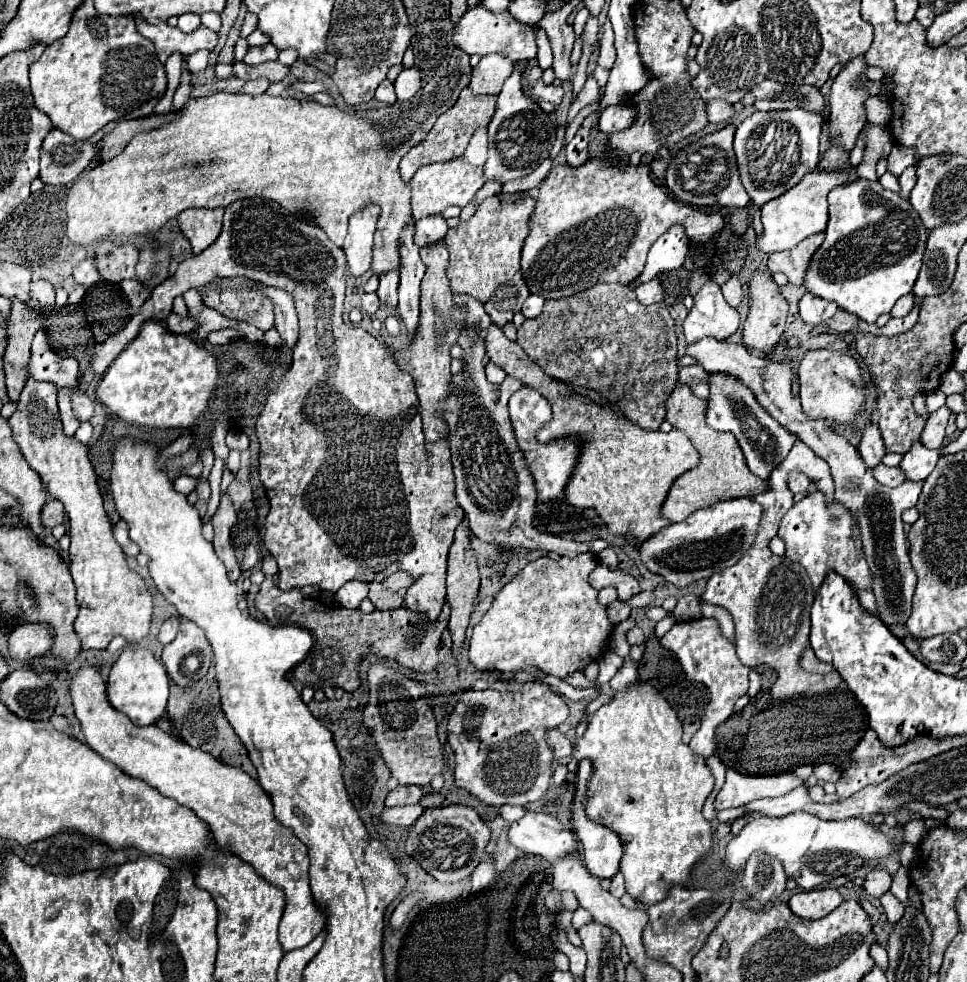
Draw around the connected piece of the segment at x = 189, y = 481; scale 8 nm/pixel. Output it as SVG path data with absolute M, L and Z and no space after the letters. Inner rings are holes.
M181 475L179 479L175 479L173 489L175 489L177 493L189 495L189 493L195 489L195 479L193 479L193 477L189 477L189 475Z

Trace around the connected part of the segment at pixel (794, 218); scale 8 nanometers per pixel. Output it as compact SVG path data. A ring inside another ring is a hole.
M811 171L807 173L801 183L797 183L791 191L785 191L779 199L771 199L761 207L761 221L763 233L755 237L757 249L763 253L785 251L801 243L805 237L825 231L827 227L827 193L841 185L847 175L843 173L827 173L827 171Z

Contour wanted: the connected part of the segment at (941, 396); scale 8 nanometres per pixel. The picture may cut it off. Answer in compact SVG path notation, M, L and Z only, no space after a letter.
M935 389L935 391L927 393L927 401L925 401L927 413L933 413L933 411L937 411L943 405L945 405L945 393L941 389Z

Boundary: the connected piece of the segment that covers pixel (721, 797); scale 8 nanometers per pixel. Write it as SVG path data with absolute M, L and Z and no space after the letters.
M727 769L725 783L715 797L715 809L721 811L729 807L741 807L763 797L779 797L789 793L801 783L803 781L793 777L791 773L753 777L753 775L737 773L735 769Z

